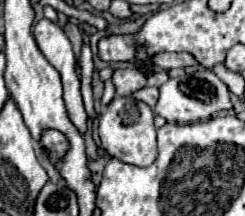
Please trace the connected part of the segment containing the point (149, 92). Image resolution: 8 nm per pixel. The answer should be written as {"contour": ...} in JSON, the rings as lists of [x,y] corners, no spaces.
{"contour":[[[151,86],[141,88],[141,90],[137,90],[137,92],[133,94],[133,98],[143,100],[143,102],[149,104],[151,108],[155,108],[155,104],[157,104],[157,100],[159,100],[159,88],[151,88]]]}

